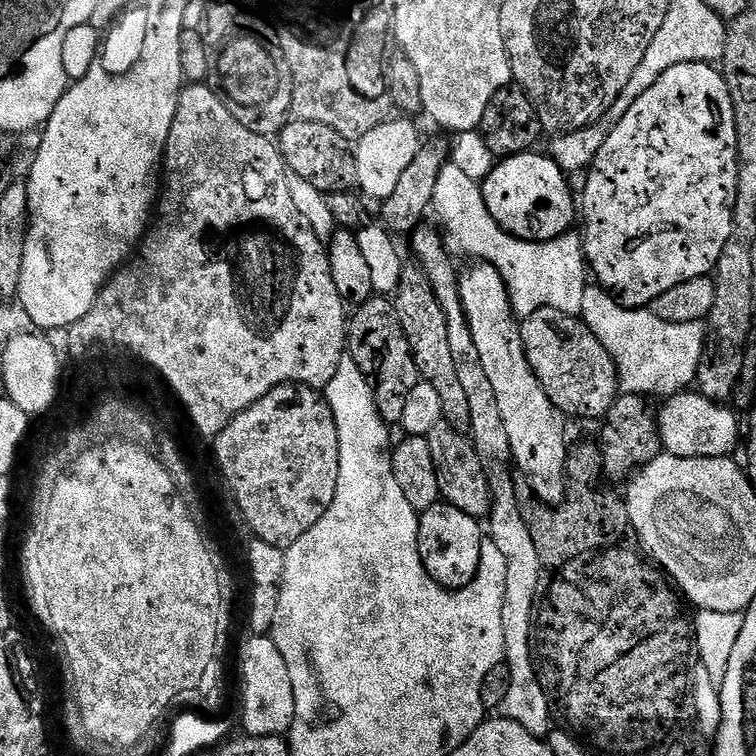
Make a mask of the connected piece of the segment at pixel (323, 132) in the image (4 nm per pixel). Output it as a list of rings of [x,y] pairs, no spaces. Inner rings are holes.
[[[290,122],[278,137],[278,147],[289,173],[302,178],[302,182],[310,182],[314,190],[325,194],[351,193],[357,187],[353,149],[326,126]]]

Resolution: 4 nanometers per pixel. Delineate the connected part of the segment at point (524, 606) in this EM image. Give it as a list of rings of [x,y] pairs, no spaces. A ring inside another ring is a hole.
[[[421,226],[411,233],[412,252],[416,255],[415,263],[426,274],[426,278],[430,278],[430,286],[446,314],[446,330],[450,333],[454,366],[458,369],[458,378],[464,387],[466,399],[470,401],[470,439],[486,470],[488,485],[492,488],[492,510],[486,520],[486,532],[494,546],[498,546],[498,550],[506,554],[506,598],[502,602],[502,634],[504,659],[510,670],[510,691],[506,694],[502,716],[503,719],[518,722],[518,726],[530,730],[530,734],[544,738],[553,731],[554,713],[542,690],[540,679],[536,676],[536,664],[532,660],[532,630],[540,594],[540,555],[534,546],[534,538],[530,538],[530,526],[526,526],[526,518],[522,518],[522,510],[518,506],[517,477],[514,475],[506,422],[502,422],[492,383],[486,370],[482,368],[478,346],[474,346],[474,334],[470,334],[460,297],[460,276],[452,265],[453,253],[445,237],[435,227],[428,227]]]

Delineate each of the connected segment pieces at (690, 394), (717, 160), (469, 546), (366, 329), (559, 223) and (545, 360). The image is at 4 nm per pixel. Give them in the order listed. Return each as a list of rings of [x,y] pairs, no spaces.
[[[685,390],[677,392],[675,396],[667,397],[663,401],[664,406],[658,410],[660,422],[660,437],[664,443],[663,451],[670,456],[678,458],[718,458],[719,456],[731,457],[736,447],[741,447],[740,420],[735,416],[737,413],[731,407],[723,403],[701,396],[699,391]]]
[[[679,64],[670,66],[646,94],[642,94],[630,106],[624,116],[615,121],[609,131],[602,150],[592,163],[587,173],[588,181],[584,184],[584,200],[582,196],[582,224],[584,220],[584,258],[599,287],[608,289],[625,308],[648,308],[666,290],[674,290],[674,286],[682,286],[682,282],[690,282],[694,278],[709,275],[715,269],[718,258],[726,246],[732,233],[732,215],[736,209],[736,191],[738,190],[738,170],[740,154],[738,152],[738,130],[736,129],[736,104],[728,89],[728,81],[719,67],[711,64]]]
[[[443,502],[419,513],[418,550],[426,570],[446,590],[467,588],[476,579],[486,536],[479,519],[462,514],[453,504]]]
[[[388,298],[368,300],[351,313],[346,327],[348,329],[347,351],[350,353],[351,360],[360,367],[362,374],[367,376],[371,383],[374,402],[378,406],[378,414],[384,419],[385,424],[389,426],[399,425],[402,414],[406,411],[406,400],[410,398],[414,386],[421,383],[422,377],[412,357],[410,342],[404,336],[400,319],[396,313],[395,303]]]
[[[533,150],[530,152],[523,152],[517,156],[510,156],[501,159],[499,163],[495,165],[491,174],[484,179],[482,187],[484,189],[484,197],[486,198],[486,210],[490,210],[490,214],[494,214],[494,222],[498,222],[498,226],[502,226],[502,230],[506,230],[512,236],[516,236],[520,240],[527,240],[529,242],[535,242],[538,244],[544,244],[547,240],[557,240],[559,236],[567,236],[573,231],[572,223],[577,223],[578,220],[578,200],[572,197],[572,188],[568,185],[569,177],[552,161],[551,155],[544,154],[539,156],[539,151]]]
[[[543,308],[523,317],[520,333],[526,346],[526,358],[542,382],[542,390],[554,402],[565,417],[577,416],[580,420],[596,420],[608,415],[616,404],[620,392],[620,379],[614,366],[614,358],[594,338],[580,316],[562,314],[562,310]]]

